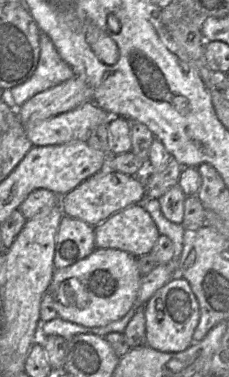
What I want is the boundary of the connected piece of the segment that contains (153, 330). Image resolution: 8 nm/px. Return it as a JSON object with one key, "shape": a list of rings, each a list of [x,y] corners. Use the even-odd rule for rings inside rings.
{"shape":[[[177,274],[158,289],[144,305],[146,343],[151,348],[176,353],[192,345],[192,337],[200,320],[200,306],[189,282]]]}

